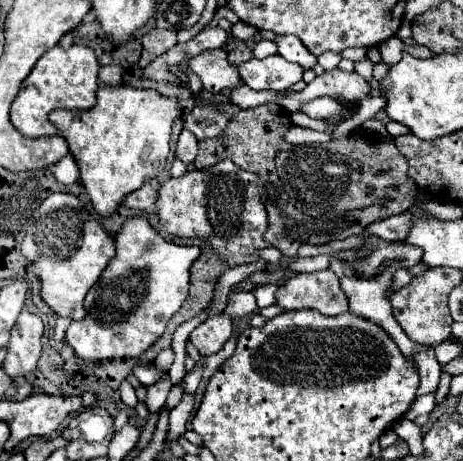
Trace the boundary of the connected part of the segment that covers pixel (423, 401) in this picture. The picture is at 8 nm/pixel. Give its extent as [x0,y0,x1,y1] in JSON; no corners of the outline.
[406,393,436,419]

